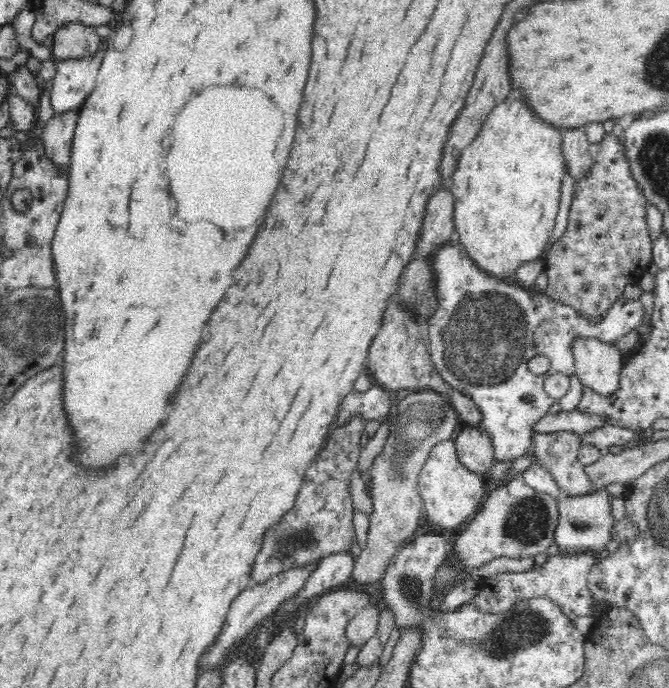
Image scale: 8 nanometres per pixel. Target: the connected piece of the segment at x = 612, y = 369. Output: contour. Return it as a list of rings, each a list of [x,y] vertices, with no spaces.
[[[577,335],[571,341],[571,352],[575,373],[582,384],[591,386],[602,395],[610,395],[610,392],[617,389],[623,354],[613,344],[602,342],[597,337]]]

